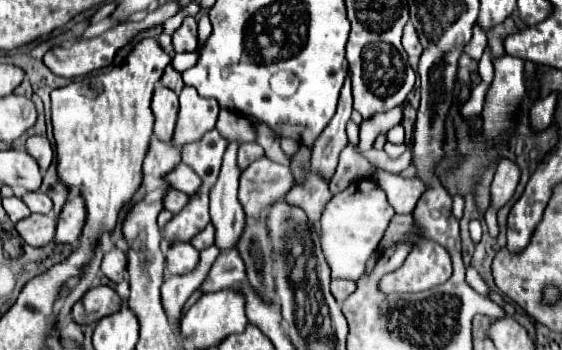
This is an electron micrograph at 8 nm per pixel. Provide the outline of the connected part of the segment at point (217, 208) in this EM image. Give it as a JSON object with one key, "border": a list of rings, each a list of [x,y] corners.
{"border":[[[231,143],[231,147],[227,147],[219,179],[211,189],[211,223],[215,227],[215,245],[219,251],[237,247],[245,227],[245,215],[237,199],[237,183],[241,175],[235,159],[237,147],[239,143]]]}

